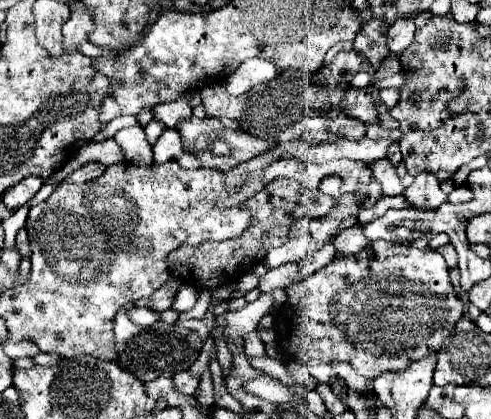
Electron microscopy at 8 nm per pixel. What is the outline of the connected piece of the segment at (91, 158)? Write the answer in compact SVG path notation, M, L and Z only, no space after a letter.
M108 139L99 144L87 144L85 148L81 148L77 152L77 156L65 164L63 170L57 170L57 174L53 174L49 178L49 184L57 184L57 182L63 182L67 176L71 176L75 170L79 170L81 166L89 164L89 162L98 162L105 166L109 166L113 163L123 162L125 160L119 145L113 140Z

